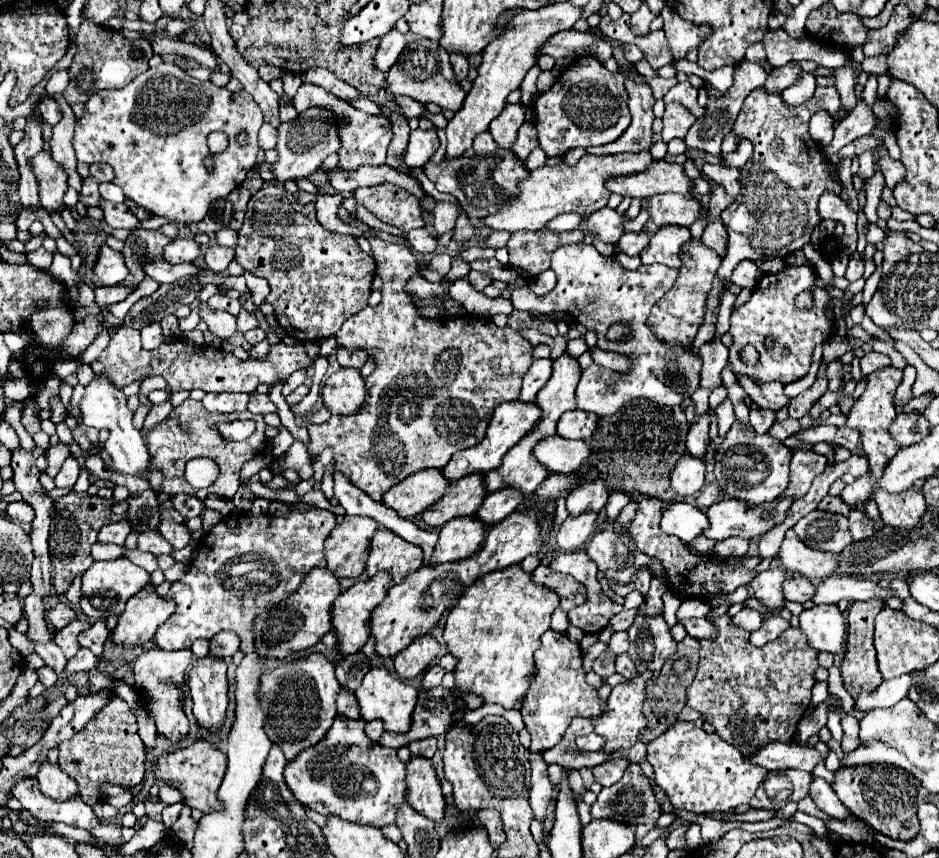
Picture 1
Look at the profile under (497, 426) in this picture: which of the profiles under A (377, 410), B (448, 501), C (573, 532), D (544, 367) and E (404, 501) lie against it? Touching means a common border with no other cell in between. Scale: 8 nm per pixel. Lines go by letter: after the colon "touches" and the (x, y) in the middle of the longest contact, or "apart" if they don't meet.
A: touches (484, 433)
B: touches (465, 476)
C: apart
D: touches (525, 402)
E: touches (444, 477)

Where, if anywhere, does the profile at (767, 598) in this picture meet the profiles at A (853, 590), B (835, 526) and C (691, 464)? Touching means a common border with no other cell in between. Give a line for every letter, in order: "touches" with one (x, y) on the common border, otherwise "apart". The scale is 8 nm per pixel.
A: apart
B: apart
C: apart

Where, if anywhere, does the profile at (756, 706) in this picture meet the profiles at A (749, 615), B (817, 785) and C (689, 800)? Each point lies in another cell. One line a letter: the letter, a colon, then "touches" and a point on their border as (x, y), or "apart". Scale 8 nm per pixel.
A: touches (739, 626)
B: apart
C: touches (731, 745)

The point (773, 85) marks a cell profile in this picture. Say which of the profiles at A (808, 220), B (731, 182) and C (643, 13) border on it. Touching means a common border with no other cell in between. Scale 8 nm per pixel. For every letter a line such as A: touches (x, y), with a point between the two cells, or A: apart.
A: touches (770, 93)
B: apart
C: apart

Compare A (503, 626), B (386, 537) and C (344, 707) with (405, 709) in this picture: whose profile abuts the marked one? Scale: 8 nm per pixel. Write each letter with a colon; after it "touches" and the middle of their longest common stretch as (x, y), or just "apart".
A: apart
B: apart
C: touches (357, 705)

